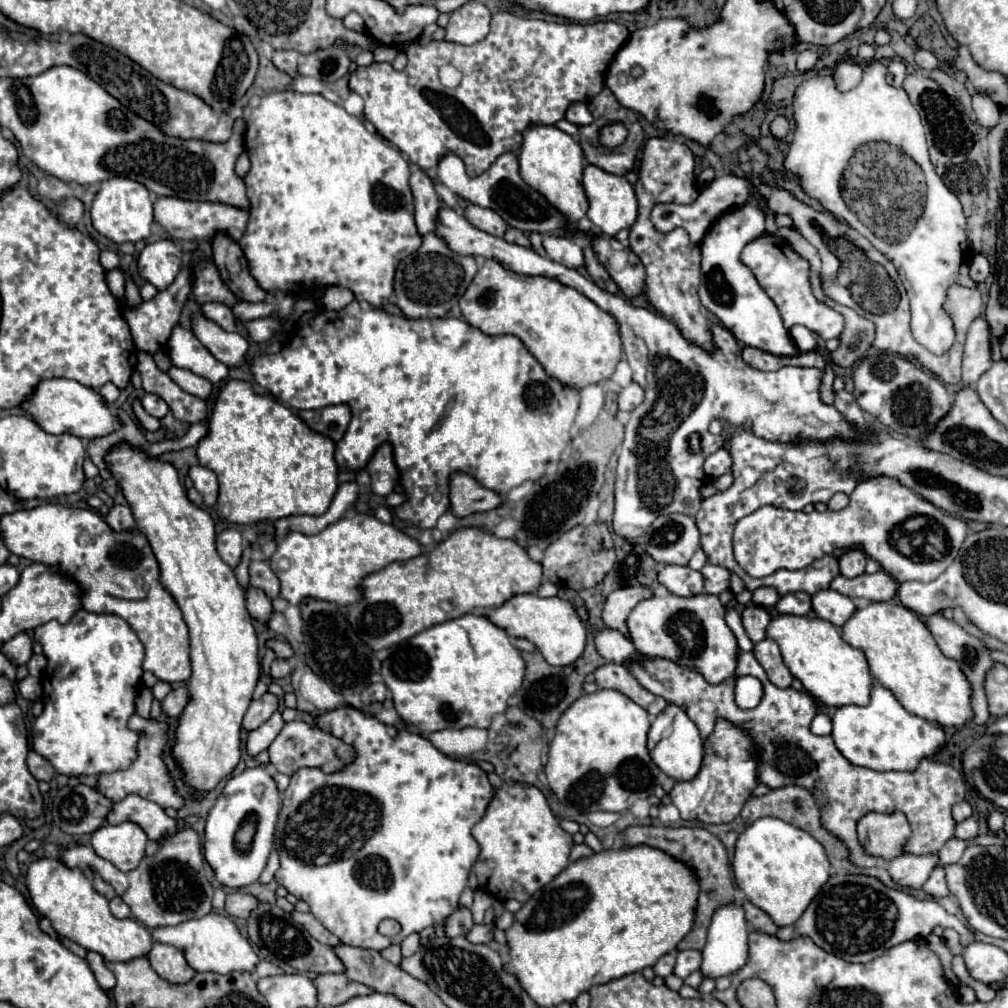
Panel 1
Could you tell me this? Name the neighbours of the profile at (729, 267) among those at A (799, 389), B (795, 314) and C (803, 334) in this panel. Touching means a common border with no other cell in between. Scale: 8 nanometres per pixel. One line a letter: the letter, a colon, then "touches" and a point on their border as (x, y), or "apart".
A: touches (730, 331)
B: touches (759, 282)
C: touches (794, 342)

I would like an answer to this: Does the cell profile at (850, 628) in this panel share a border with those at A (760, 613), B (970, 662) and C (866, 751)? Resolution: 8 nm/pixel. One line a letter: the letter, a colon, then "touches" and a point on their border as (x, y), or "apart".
A: apart
B: touches (955, 660)
C: touches (905, 707)

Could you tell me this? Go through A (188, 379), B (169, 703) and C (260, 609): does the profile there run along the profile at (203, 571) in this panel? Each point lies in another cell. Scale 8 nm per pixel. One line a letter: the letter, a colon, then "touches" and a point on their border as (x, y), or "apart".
A: apart
B: touches (188, 702)
C: touches (246, 606)

